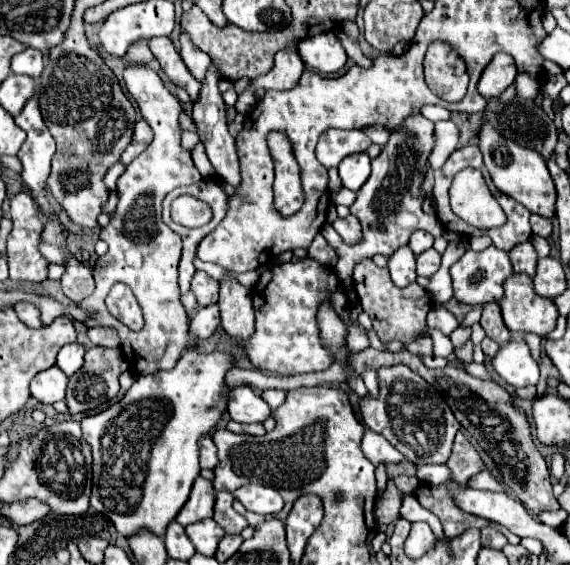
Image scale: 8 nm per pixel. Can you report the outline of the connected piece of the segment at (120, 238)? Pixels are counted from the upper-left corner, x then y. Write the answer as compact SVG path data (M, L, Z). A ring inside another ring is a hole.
M126 66L124 82L126 90L134 96L140 114L150 124L154 140L132 164L126 166L124 174L118 178L118 206L108 226L104 226L100 232L100 240L108 244L108 252L96 260L94 294L82 300L78 306L98 312L96 318L84 322L86 326L102 324L118 330L122 352L132 364L132 370L138 374L150 374L156 370L170 370L190 340L188 316L180 302L178 290L178 260L182 252L182 238L162 222L162 200L174 188L200 182L202 176L194 166L190 152L180 146L180 114L184 112L182 104L166 90L156 70L146 66ZM114 282L124 282L138 298L144 314L144 328L138 330L138 334L134 334L134 330L128 326L122 326L122 322L114 320L106 310L104 298Z

